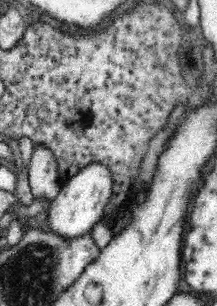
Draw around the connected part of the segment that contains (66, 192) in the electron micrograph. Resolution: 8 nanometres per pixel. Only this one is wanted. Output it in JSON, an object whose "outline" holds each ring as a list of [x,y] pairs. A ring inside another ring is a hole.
{"outline":[[[91,164],[62,185],[58,196],[50,203],[46,224],[49,231],[66,242],[88,234],[91,228],[102,221],[104,204],[112,194],[110,171],[100,164]]]}

